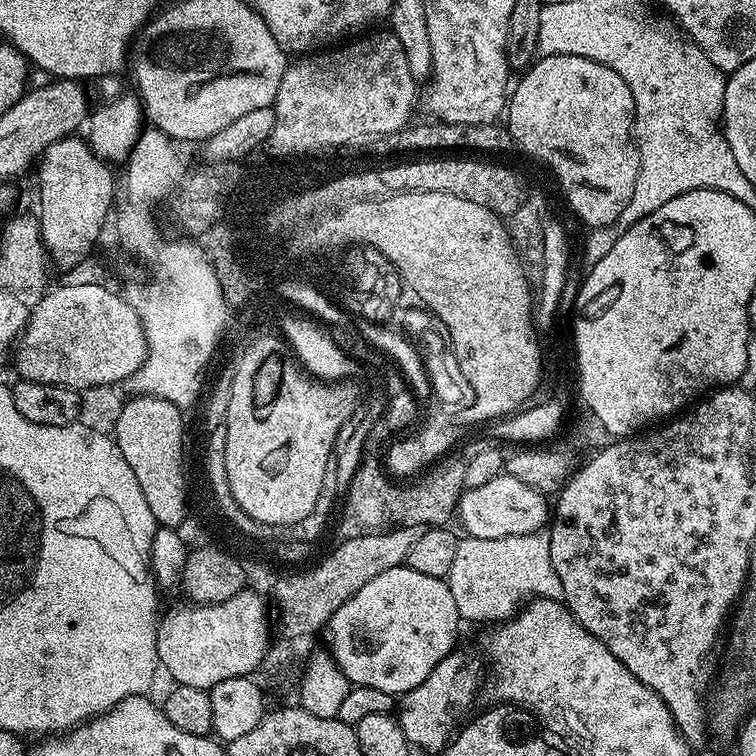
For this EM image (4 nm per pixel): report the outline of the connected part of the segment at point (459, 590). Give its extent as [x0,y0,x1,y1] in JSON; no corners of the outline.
[446,530,564,622]

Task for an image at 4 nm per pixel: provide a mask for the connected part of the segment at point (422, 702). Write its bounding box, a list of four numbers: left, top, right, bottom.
[398,650,480,754]

